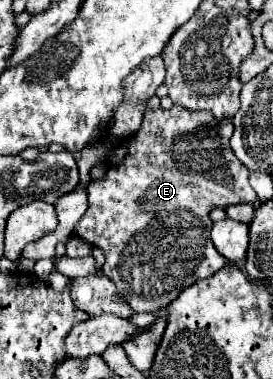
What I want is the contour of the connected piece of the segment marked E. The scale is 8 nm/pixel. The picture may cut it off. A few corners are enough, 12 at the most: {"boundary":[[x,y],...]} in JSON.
{"boundary":[[147,111],[73,231],[137,313],[227,265],[231,119]]}

